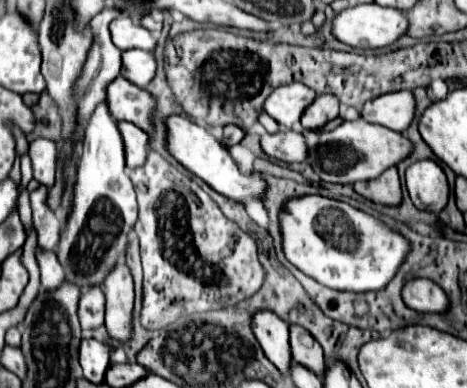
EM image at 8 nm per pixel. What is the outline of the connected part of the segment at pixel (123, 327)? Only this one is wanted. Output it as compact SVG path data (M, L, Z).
M118 263L104 281L106 289L106 329L108 335L120 343L132 339L132 309L134 309L134 283L126 263Z

